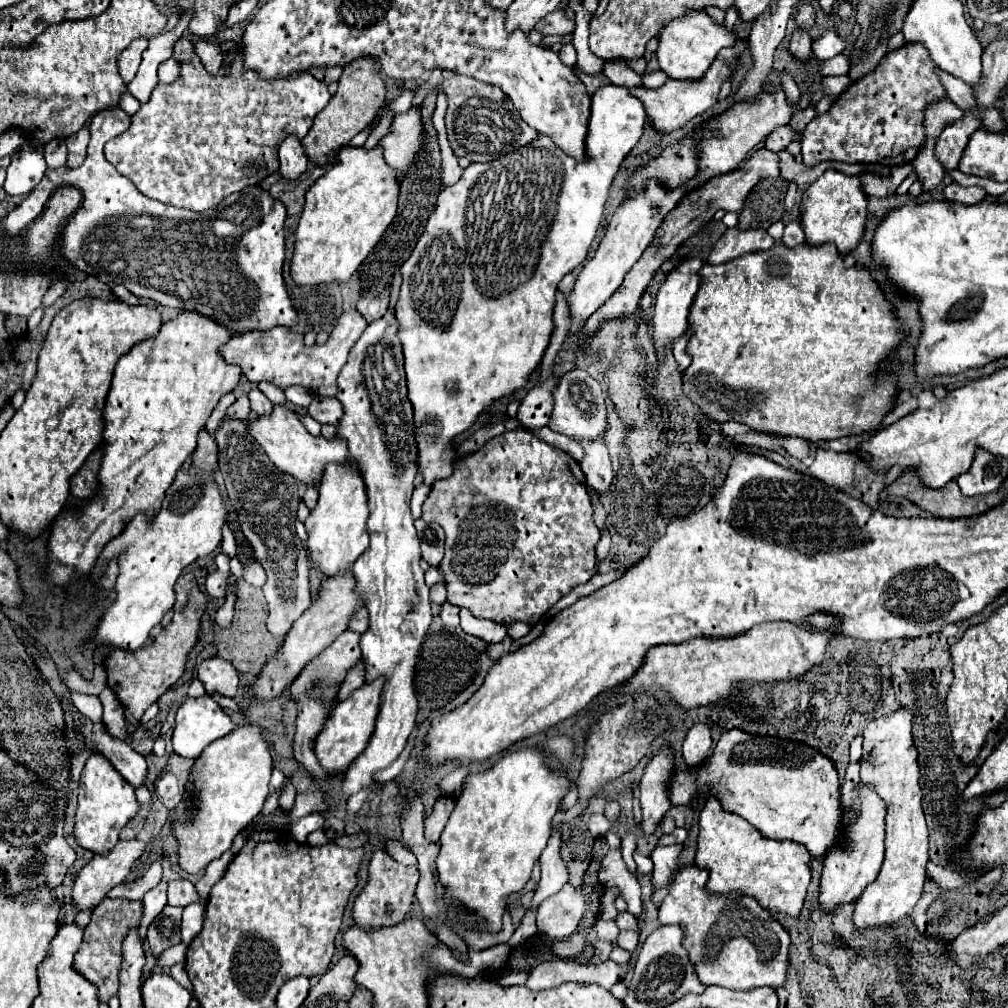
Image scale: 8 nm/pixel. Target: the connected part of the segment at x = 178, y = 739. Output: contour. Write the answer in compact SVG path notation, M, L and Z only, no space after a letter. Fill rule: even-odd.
M208 694L186 698L176 712L172 734L174 752L194 760L210 742L232 732L234 726L230 716Z

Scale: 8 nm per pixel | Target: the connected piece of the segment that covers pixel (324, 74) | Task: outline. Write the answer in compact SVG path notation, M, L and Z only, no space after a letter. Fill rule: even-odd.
M322 66L322 68L310 68L310 74L318 80L322 80L324 84L330 84L330 82L338 82L340 74L342 74L342 68L340 66Z

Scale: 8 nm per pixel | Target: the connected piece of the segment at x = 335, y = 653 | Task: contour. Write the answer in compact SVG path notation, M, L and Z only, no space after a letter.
M346 630L330 644L330 648L326 648L326 652L322 652L316 660L306 664L304 670L300 672L300 676L290 686L290 700L298 708L296 734L294 734L294 758L302 766L306 766L310 770L310 774L314 774L316 778L326 778L326 776L322 776L322 768L318 768L318 760L312 752L314 738L318 736L326 718L332 712L332 702L334 702L336 692L340 688L338 684L344 682L348 670L354 668L358 662L360 662L360 634L352 632L352 630Z

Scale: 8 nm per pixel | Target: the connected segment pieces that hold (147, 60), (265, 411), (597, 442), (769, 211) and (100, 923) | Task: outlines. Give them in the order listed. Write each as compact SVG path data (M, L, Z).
M182 14L180 22L170 32L162 32L162 34L156 34L154 38L150 38L150 46L142 52L142 62L140 62L136 78L146 80L148 94L152 94L152 88L158 82L158 78L156 78L158 66L164 60L172 58L172 48L176 46L178 38L182 38L184 30L188 30L188 20L190 20L190 14Z
M254 388L254 390L250 390L250 402L252 402L252 412L260 418L260 416L270 416L272 414L272 408L274 408L274 404L266 398L266 394L264 392L260 392L258 388Z
M606 430L596 438L578 440L578 444L586 452L586 456L580 460L582 472L586 476L586 482L592 484L598 490L598 494L606 492L612 482L612 464L610 464L610 454L608 454L604 436L606 436Z
M766 178L758 182L744 202L744 208L738 218L738 228L766 230L770 224L778 222L784 214L784 196L786 196L786 180Z
M104 898L92 912L92 920L84 930L84 940L74 956L74 970L98 986L98 998L108 1002L120 988L120 968L122 968L122 942L130 928L140 928L142 904L134 900L110 900Z

